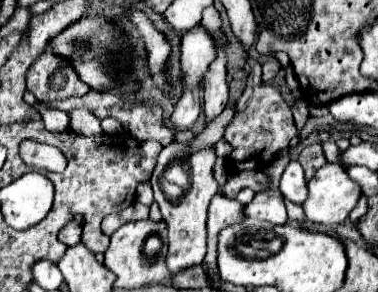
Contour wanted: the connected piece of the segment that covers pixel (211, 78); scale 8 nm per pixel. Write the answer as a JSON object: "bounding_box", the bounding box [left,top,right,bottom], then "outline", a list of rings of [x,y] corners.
{"bounding_box":[204,45,228,125],"outline":[[[226,45],[220,47],[218,59],[210,65],[204,75],[204,115],[208,125],[214,121],[228,103],[228,85],[226,85]]]}

